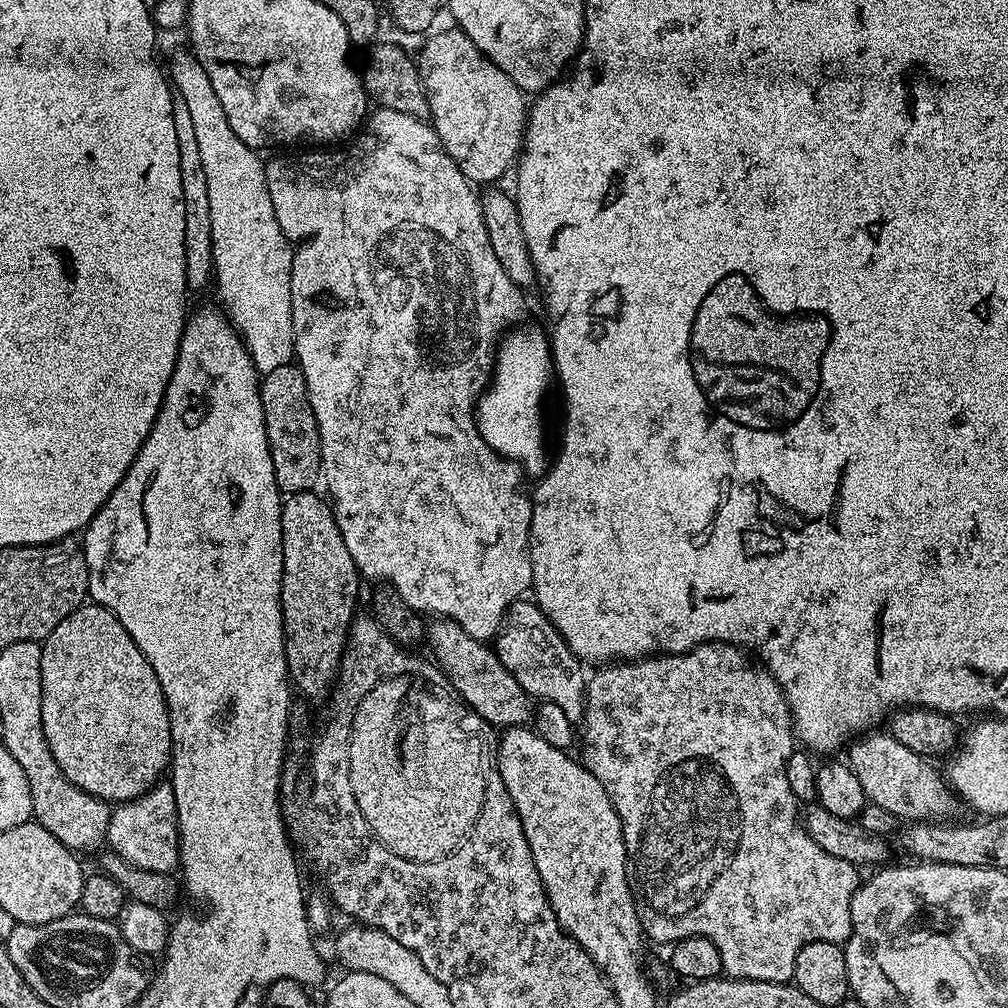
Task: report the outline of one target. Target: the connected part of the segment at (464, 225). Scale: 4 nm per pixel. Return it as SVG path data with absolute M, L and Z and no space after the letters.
M377 107L376 113L367 117L363 125L360 137L356 144L349 146L345 152L322 152L326 150L314 150L318 152L300 152L297 156L276 156L264 165L264 177L270 190L270 202L274 206L274 214L278 218L278 226L282 234L288 239L292 249L292 273L290 274L290 302L292 303L292 338L294 341L294 360L302 370L306 378L306 390L310 398L310 406L314 410L314 418L320 435L320 466L322 469L323 483L328 483L327 495L330 497L332 513L336 515L338 530L346 542L346 550L350 550L350 558L354 558L357 570L365 581L383 582L389 584L394 590L398 590L401 598L408 603L415 612L427 614L432 618L447 618L453 620L470 634L475 640L491 641L500 632L505 623L505 616L513 603L521 599L532 587L532 563L528 557L528 535L530 534L530 522L532 521L532 497L529 489L524 489L525 473L521 465L496 453L487 442L483 440L476 424L477 401L483 395L493 377L493 368L496 365L497 345L509 327L508 320L512 320L520 312L521 285L514 283L502 270L502 262L494 255L490 247L490 234L486 234L486 222L482 218L482 206L480 196L474 184L464 176L458 165L447 155L445 148L431 123L414 118L410 114L398 114L398 110Z

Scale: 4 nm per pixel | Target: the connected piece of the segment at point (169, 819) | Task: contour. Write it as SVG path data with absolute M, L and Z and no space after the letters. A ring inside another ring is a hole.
M157 782L138 798L115 805L106 844L115 855L142 870L171 873L180 863L180 831L171 783Z

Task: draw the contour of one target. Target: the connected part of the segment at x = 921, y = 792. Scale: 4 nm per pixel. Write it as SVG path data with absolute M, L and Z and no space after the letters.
M873 730L847 745L846 763L858 778L869 804L890 810L900 822L948 822L962 809L962 801L952 791L947 779L935 768L931 759L919 756L914 750L902 746L898 738L887 731Z

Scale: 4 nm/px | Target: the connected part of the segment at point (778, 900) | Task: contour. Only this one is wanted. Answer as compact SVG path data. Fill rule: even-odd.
M700 644L679 656L657 654L597 667L593 671L596 673L593 676L591 673L587 681L582 719L582 763L590 774L594 774L594 778L598 778L598 782L602 782L622 822L636 912L640 916L640 927L643 928L645 937L665 946L691 936L710 938L710 942L718 946L718 954L722 954L722 966L729 977L786 984L792 980L794 962L802 946L819 940L841 946L847 944L852 933L852 896L862 879L857 872L857 865L842 858L834 858L834 854L826 854L826 850L822 850L822 846L818 846L818 842L814 842L814 838L810 838L810 834L804 829L801 809L795 794L790 790L790 782L786 779L786 762L794 751L792 711L779 682L763 667L755 668L743 654L745 655L735 644Z

